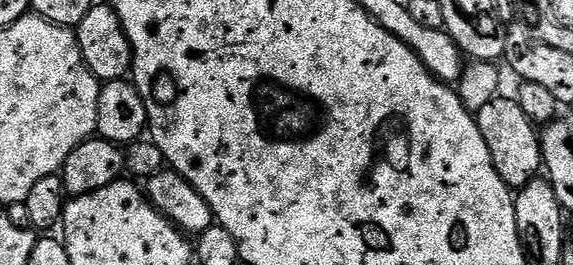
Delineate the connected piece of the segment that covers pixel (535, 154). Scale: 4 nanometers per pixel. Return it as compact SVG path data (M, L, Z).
M498 97L487 101L487 105L483 105L483 109L475 112L475 118L479 125L479 133L483 133L483 141L487 141L491 161L495 165L499 177L503 177L503 181L510 189L526 187L532 179L538 178L543 167L539 131L529 120L527 113L523 113L516 98Z

